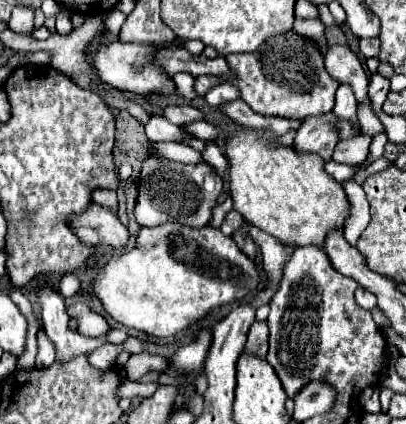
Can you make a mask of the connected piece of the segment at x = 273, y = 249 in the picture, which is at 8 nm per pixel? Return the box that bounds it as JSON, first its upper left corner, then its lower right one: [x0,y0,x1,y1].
[247,226,289,308]

